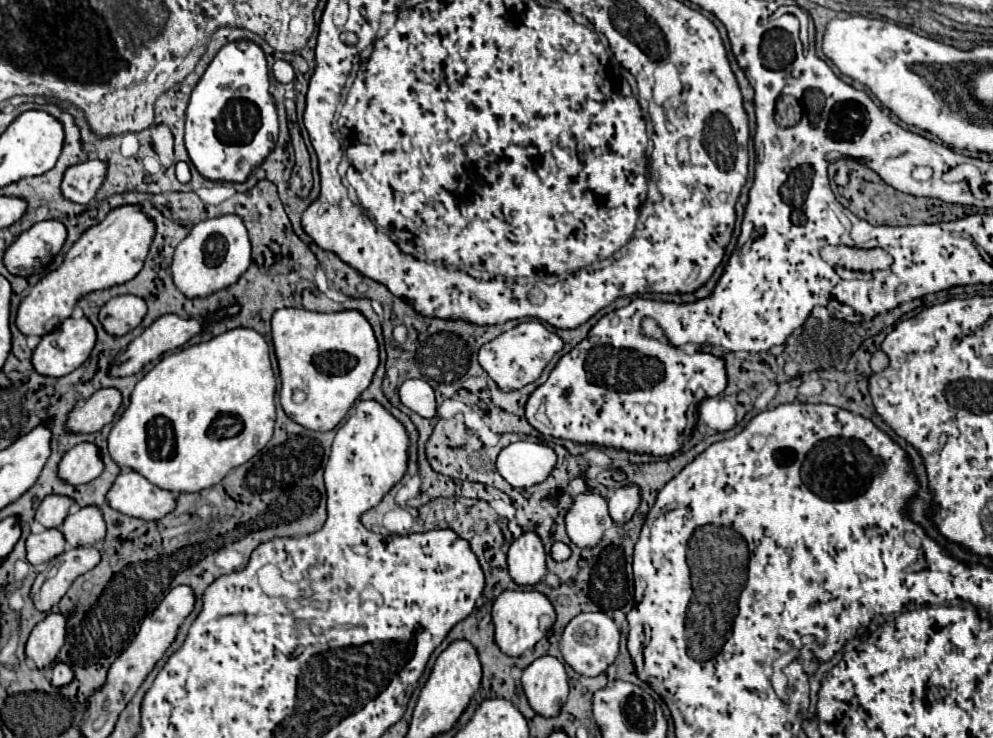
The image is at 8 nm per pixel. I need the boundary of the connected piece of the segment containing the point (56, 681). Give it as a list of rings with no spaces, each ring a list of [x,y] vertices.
[[[58,661],[58,663],[54,665],[54,669],[52,669],[52,685],[62,687],[62,685],[70,683],[72,679],[74,679],[74,671],[70,669],[70,665]]]

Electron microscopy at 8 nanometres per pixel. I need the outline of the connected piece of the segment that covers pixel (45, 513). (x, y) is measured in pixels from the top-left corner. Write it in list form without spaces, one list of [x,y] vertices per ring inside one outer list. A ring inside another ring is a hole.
[[[50,495],[46,497],[38,511],[36,511],[36,521],[40,521],[44,527],[60,527],[62,521],[68,517],[68,511],[72,507],[74,499],[72,497],[58,497],[58,495]]]

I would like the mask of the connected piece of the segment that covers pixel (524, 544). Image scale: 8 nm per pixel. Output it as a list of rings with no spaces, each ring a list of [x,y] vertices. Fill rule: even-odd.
[[[526,531],[514,543],[508,551],[508,569],[510,577],[518,585],[536,585],[546,573],[546,551],[536,531]]]

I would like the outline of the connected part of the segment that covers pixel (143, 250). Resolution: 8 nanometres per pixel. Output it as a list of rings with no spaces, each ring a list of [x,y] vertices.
[[[120,205],[118,209],[112,209],[104,221],[82,233],[82,237],[64,255],[64,261],[58,269],[44,275],[30,289],[28,297],[18,307],[18,329],[24,335],[46,335],[72,315],[80,297],[132,281],[142,271],[152,239],[154,221],[142,213],[142,205]]]

